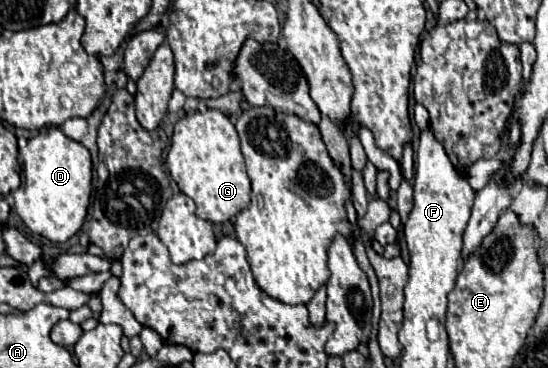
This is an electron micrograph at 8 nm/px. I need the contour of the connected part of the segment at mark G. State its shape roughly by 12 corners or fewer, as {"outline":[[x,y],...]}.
{"outline":[[177,121],[165,163],[201,219],[251,201],[235,125]]}

